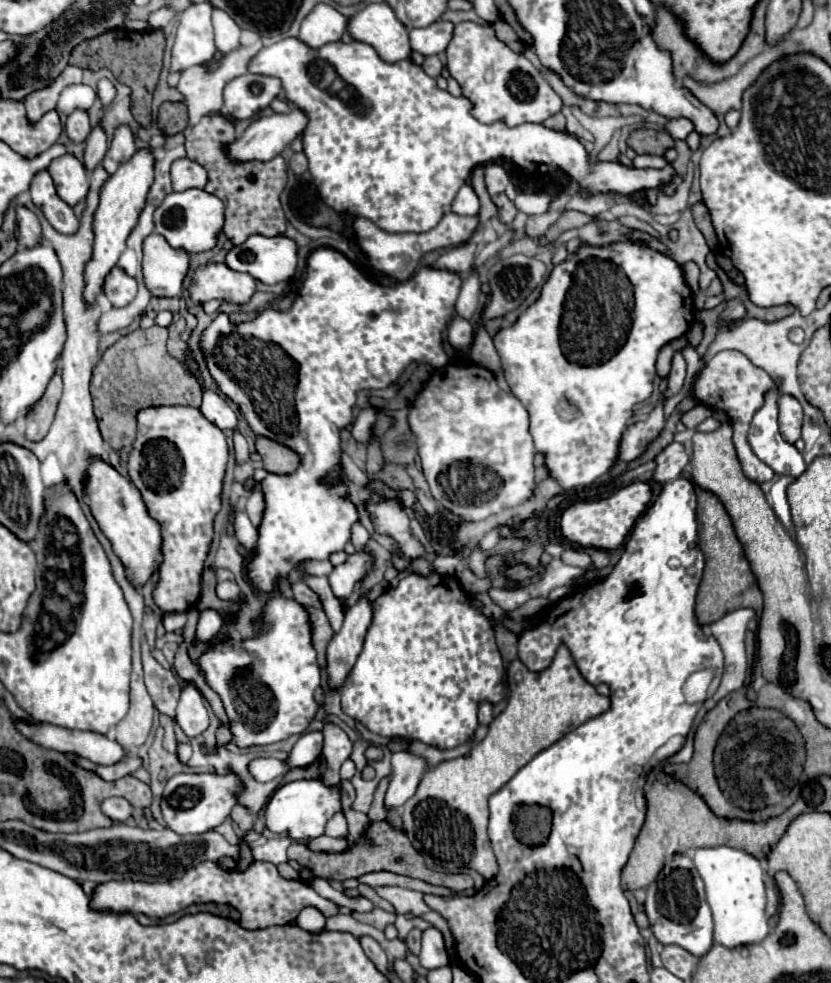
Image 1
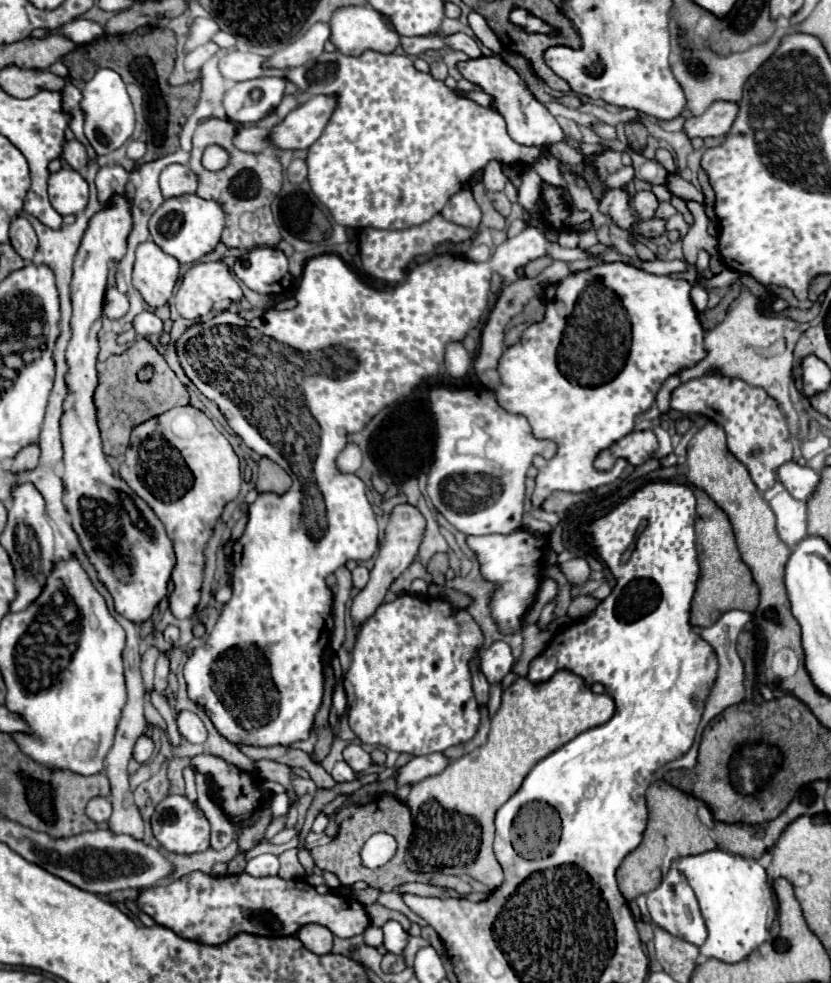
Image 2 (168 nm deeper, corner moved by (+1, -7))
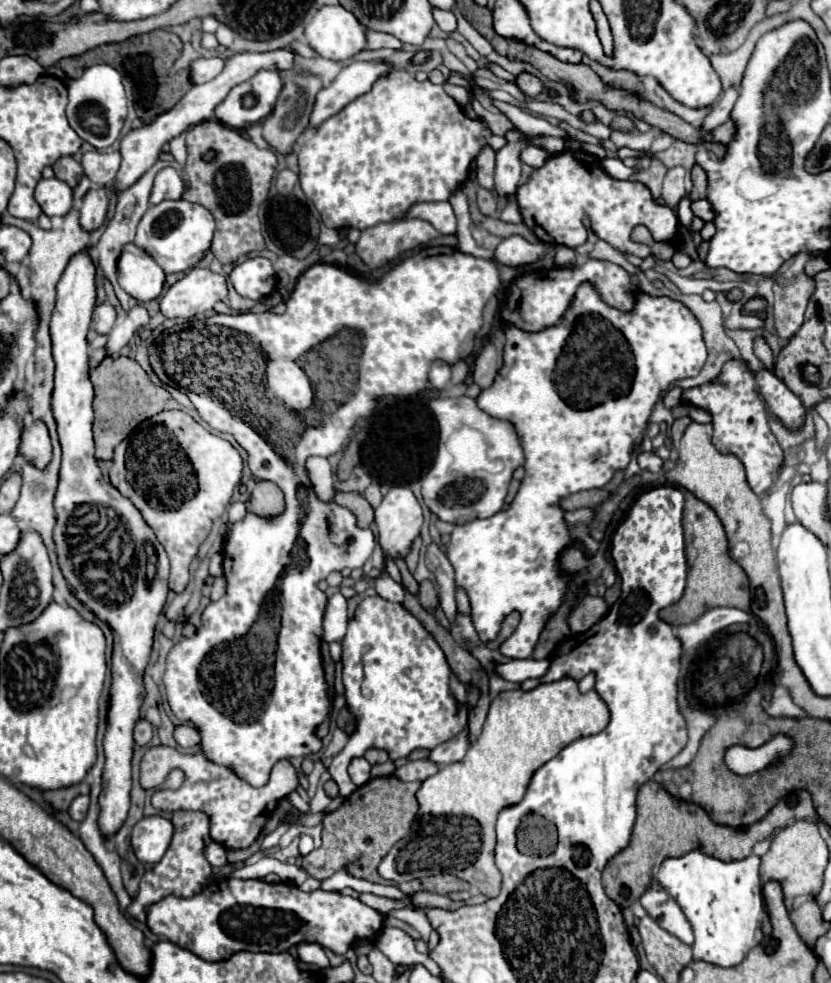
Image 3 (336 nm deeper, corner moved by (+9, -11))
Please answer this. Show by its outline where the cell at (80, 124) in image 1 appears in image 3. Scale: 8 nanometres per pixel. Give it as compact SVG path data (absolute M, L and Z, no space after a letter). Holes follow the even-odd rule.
M60 157L60 159L52 165L52 169L54 169L54 175L56 175L60 181L68 183L72 189L74 189L74 187L80 183L80 179L84 177L82 165L80 165L74 157Z

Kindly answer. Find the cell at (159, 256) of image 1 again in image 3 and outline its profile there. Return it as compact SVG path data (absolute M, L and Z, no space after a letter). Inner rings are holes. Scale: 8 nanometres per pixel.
M128 243L120 253L118 283L134 299L152 301L162 293L164 271L146 251Z

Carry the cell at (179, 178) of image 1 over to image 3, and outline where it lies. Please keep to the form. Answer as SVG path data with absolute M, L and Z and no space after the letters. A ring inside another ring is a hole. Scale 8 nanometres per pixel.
M166 167L162 169L156 179L154 179L154 187L152 187L152 195L150 195L150 203L158 205L164 199L180 199L184 193L184 183L178 177L174 167Z

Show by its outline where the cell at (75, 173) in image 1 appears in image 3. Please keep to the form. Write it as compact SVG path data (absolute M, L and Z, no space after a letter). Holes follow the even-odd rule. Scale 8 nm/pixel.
M56 177L40 179L34 189L34 199L40 205L42 213L48 217L64 217L72 209L72 189Z

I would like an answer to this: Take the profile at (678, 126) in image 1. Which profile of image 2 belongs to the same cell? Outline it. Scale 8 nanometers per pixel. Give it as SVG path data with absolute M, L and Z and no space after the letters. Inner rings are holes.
M716 101L704 115L700 117L688 117L684 123L684 133L688 139L694 137L726 137L730 129L730 119L734 123L738 113L736 103L728 101Z

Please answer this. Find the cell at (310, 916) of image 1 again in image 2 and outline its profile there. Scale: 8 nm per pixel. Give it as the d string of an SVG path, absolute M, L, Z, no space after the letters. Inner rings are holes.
M304 925L298 931L298 939L316 955L324 955L332 951L332 933L322 925Z

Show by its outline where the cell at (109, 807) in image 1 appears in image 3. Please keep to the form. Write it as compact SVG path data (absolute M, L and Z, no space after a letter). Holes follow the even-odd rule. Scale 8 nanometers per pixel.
M78 795L72 805L68 807L68 813L72 819L76 821L82 821L86 817L86 811L88 811L88 803L90 803L90 797L88 795Z

